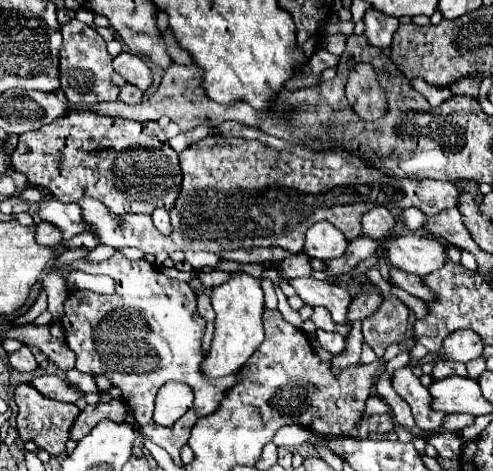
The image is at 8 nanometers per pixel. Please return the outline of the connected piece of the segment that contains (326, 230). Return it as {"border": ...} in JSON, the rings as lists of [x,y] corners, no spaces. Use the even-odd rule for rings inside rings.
{"border":[[[316,222],[316,226],[308,228],[304,252],[310,258],[320,258],[320,260],[340,258],[346,254],[346,248],[348,240],[330,222]]]}

